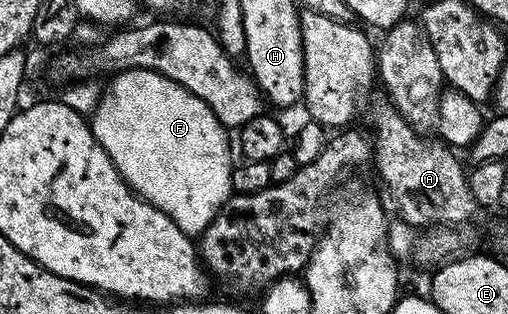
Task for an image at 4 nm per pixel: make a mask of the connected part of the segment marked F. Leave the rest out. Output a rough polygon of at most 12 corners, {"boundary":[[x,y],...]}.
{"boundary":[[129,68],[88,120],[134,195],[201,237],[232,140],[164,74]]}

